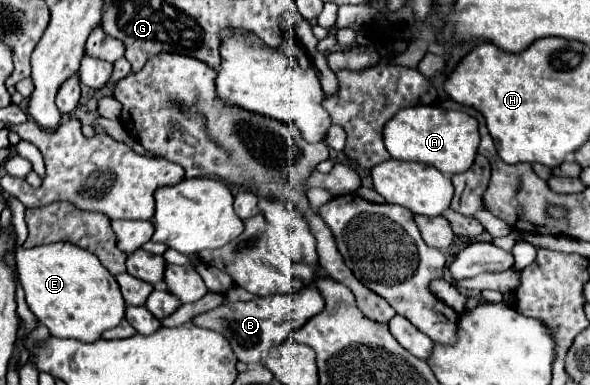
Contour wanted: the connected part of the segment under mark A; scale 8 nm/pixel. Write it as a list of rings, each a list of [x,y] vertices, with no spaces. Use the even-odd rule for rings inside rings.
[[[417,105],[401,109],[383,129],[385,149],[393,159],[419,161],[437,167],[443,175],[453,177],[455,173],[467,171],[477,153],[479,131],[477,119],[463,111],[441,109],[437,105]]]

